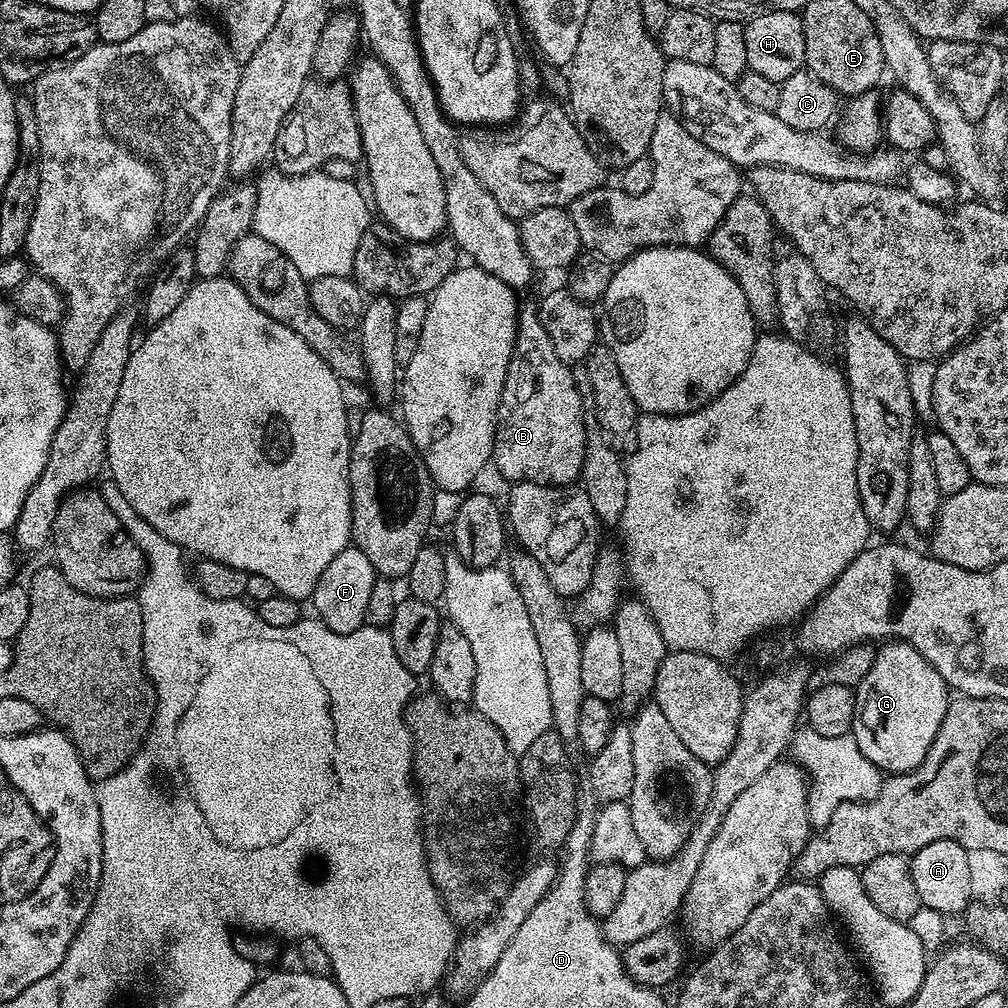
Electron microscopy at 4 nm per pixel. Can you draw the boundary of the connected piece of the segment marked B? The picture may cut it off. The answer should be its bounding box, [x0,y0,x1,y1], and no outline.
[491,303,588,486]

